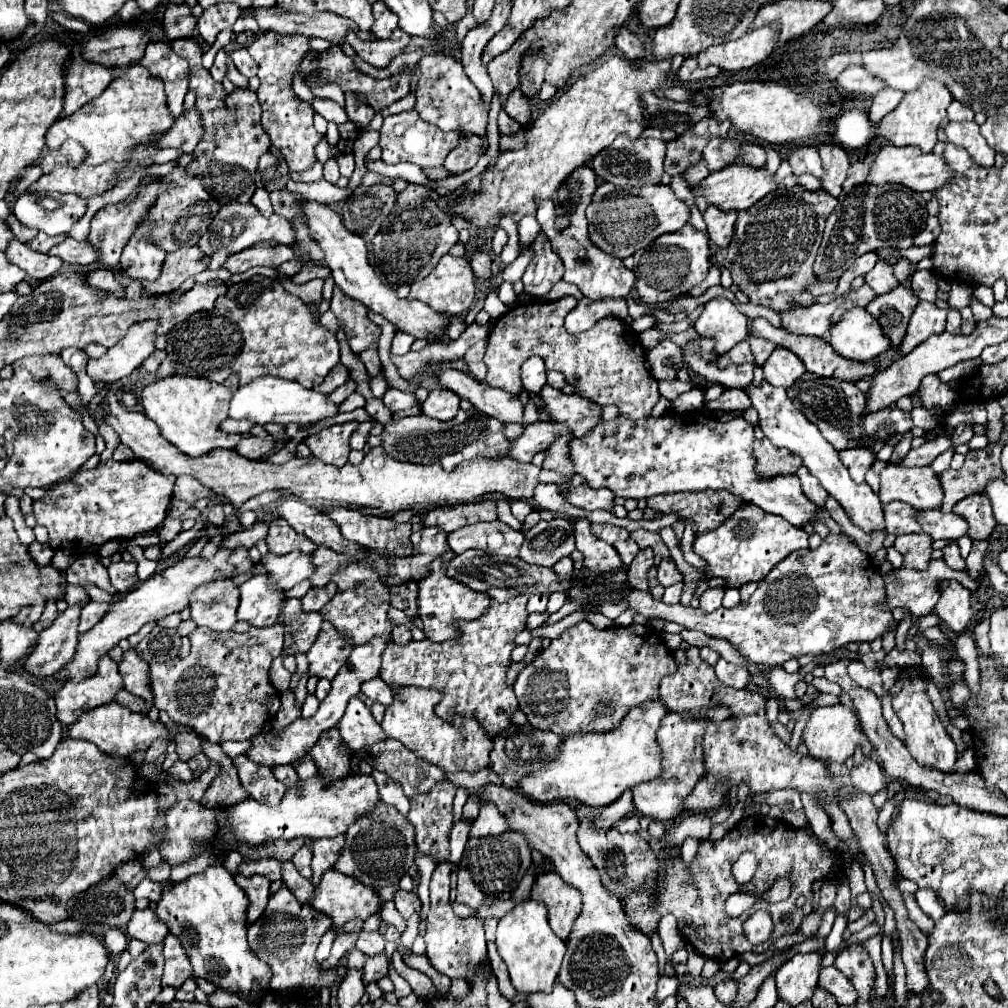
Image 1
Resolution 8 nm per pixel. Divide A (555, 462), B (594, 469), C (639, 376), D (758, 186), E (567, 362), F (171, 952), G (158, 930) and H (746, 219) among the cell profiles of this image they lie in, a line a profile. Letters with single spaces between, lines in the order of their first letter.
A
B
C E
D
F
G
H

